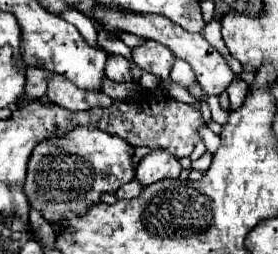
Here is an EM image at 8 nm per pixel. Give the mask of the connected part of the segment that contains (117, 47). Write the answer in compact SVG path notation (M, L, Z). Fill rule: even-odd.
M99 29L97 45L99 45L99 47L103 47L105 51L113 53L113 55L121 55L121 57L127 57L127 59L131 59L131 57L133 57L131 49L129 49L123 41L111 41L111 39L107 39L107 31L103 31L103 29Z

